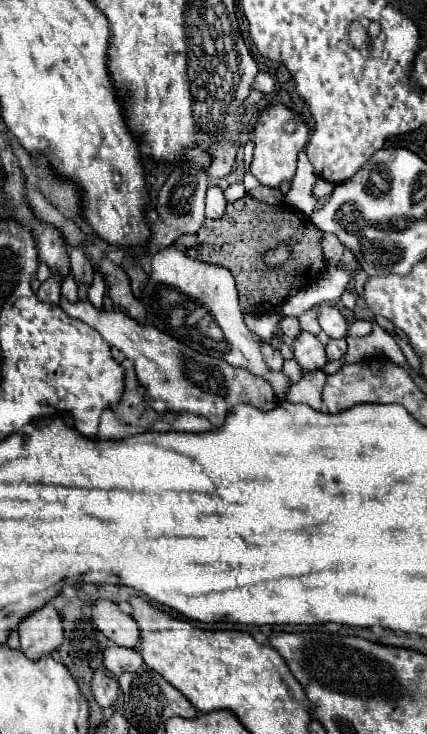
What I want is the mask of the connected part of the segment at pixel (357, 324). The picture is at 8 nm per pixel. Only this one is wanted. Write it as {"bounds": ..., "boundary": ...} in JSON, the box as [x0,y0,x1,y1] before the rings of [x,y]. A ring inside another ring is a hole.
{"bounds":[347,320,372,337],"boundary":[[[355,320],[348,329],[347,337],[363,337],[372,332],[372,322],[368,320]]]}

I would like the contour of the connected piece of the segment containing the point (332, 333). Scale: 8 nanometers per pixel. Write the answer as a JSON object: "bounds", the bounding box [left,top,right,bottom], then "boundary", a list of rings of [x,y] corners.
{"bounds":[317,305,347,337],"boundary":[[[319,305],[317,307],[317,319],[321,329],[329,335],[329,337],[345,337],[347,333],[347,319],[343,317],[343,313],[333,307],[333,305]]]}

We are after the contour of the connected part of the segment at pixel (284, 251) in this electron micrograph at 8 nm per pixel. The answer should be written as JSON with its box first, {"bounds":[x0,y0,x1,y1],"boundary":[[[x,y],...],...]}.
{"bounds":[263,243,291,267],"boundary":[[[279,243],[273,249],[269,249],[263,259],[265,259],[265,265],[269,267],[281,267],[283,263],[289,261],[289,257],[291,257],[291,247],[287,243]]]}

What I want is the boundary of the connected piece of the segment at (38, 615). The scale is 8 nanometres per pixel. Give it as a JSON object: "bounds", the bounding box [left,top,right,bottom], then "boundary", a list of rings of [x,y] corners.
{"bounds":[17,603,61,659],"boundary":[[[47,603],[41,609],[27,615],[23,621],[19,621],[17,633],[21,639],[21,651],[31,659],[39,659],[41,655],[47,655],[61,645],[61,617],[55,611],[55,607]]]}

